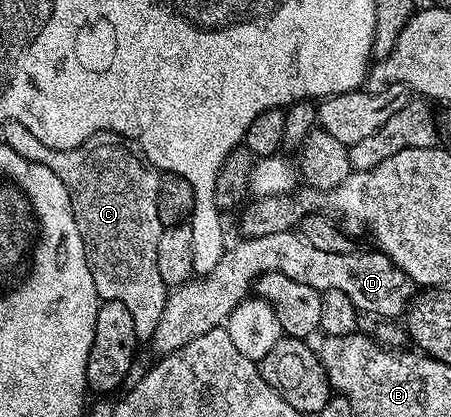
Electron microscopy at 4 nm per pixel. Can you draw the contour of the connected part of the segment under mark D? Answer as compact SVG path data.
M293 229L245 237L240 241L242 243L234 247L232 244L226 250L215 269L168 292L163 305L163 317L159 317L159 325L151 340L154 356L170 355L175 349L183 349L187 341L195 341L195 337L203 337L203 333L222 326L235 305L239 305L250 294L263 273L283 273L283 277L311 285L311 289L319 292L338 290L351 299L351 304L357 307L358 312L365 314L366 311L381 319L400 320L415 295L415 285L407 273L403 273L403 269L399 269L391 257L376 249L327 253L323 249L315 249L315 245L311 245L304 234Z

